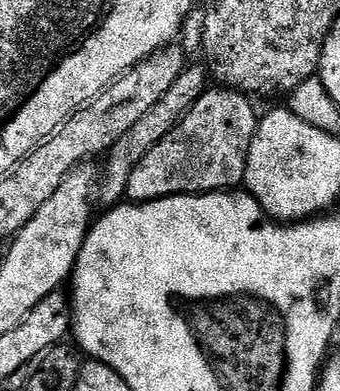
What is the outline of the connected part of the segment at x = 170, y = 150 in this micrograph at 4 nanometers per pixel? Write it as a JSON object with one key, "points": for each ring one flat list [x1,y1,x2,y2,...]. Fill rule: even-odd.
{"points":[[230,88,208,89,193,104,193,108,183,119,133,168,133,176,129,176,127,198,132,203,152,202,158,198,172,198,178,194,214,194,216,192,231,192,243,186,245,168,249,160,249,144,253,144,255,129,259,126,260,115,255,114,255,106,250,97,240,90]]}

